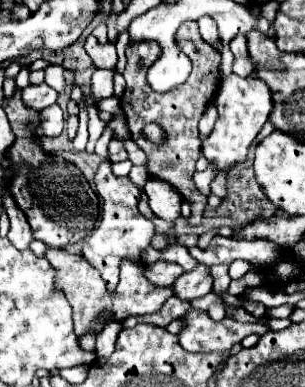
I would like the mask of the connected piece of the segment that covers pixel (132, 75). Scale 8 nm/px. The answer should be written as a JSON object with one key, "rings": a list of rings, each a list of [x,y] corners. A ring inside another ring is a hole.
{"rings":[[[184,22],[178,32],[176,32],[178,44],[184,50],[184,54],[192,60],[192,74],[186,80],[186,84],[176,86],[174,90],[168,92],[154,92],[148,82],[146,82],[146,70],[158,58],[158,48],[152,40],[144,42],[134,42],[126,48],[126,68],[124,68],[124,80],[126,80],[126,90],[120,98],[120,106],[126,114],[128,120],[128,130],[132,140],[146,152],[148,156],[148,174],[152,178],[160,178],[168,184],[172,184],[190,204],[192,204],[192,214],[190,214],[190,224],[200,224],[204,216],[204,206],[206,206],[206,196],[200,194],[192,182],[192,174],[196,170],[196,160],[200,156],[200,136],[198,136],[198,122],[200,116],[204,114],[208,102],[214,98],[220,86],[220,54],[214,46],[204,42],[204,38],[198,32],[196,22]],[[146,124],[158,124],[164,132],[166,138],[162,144],[152,144],[144,136],[144,126]]]}

